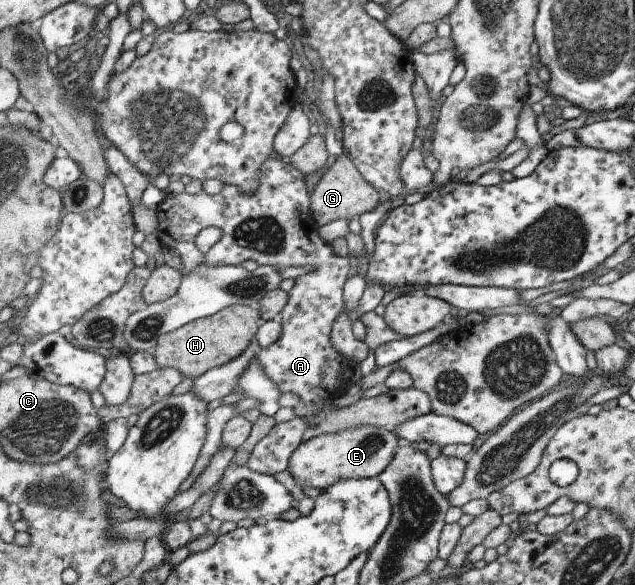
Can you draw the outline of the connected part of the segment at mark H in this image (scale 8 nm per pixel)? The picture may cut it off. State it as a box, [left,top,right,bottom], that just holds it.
[152,306,261,380]

